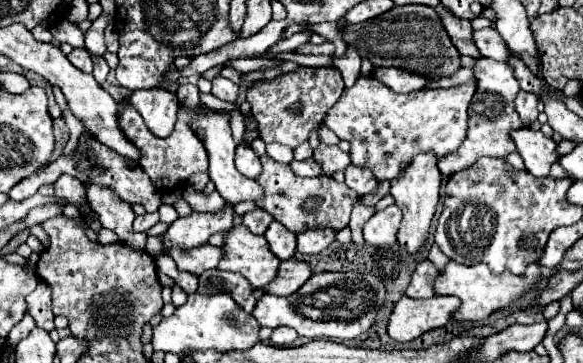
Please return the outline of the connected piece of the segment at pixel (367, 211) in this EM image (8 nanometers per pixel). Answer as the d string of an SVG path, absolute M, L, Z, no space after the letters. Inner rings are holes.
M361 201L353 205L353 213L351 213L351 221L349 221L349 227L351 227L351 233L353 233L353 241L355 243L363 243L363 225L365 221L375 213L375 207L365 207Z

